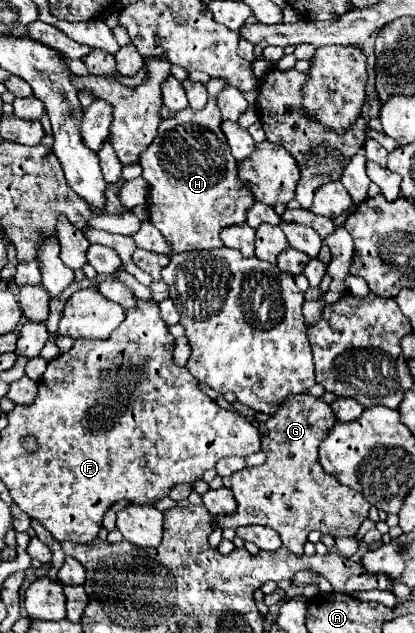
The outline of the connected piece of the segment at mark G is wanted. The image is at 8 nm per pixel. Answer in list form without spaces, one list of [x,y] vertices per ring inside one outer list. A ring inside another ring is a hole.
[[[299,394],[291,404],[279,408],[279,416],[269,416],[265,424],[259,424],[261,450],[267,454],[267,462],[263,466],[243,468],[231,476],[237,510],[225,518],[217,518],[217,526],[233,530],[249,524],[271,526],[295,554],[303,554],[303,544],[313,530],[327,534],[331,530],[329,526],[335,526],[337,538],[353,536],[367,518],[371,504],[359,492],[339,484],[333,476],[323,472],[317,460],[319,442],[335,422],[325,402],[315,396]]]

